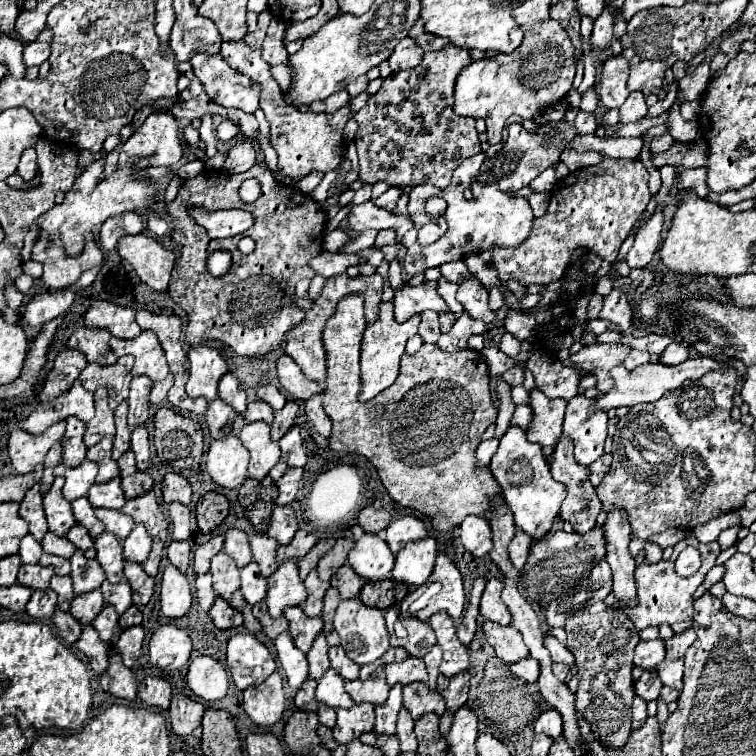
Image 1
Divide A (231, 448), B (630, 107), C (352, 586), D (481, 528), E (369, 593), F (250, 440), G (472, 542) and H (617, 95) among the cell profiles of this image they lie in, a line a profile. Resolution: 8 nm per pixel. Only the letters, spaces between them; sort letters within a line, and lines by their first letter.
A
B
C
D G
E
F
H

